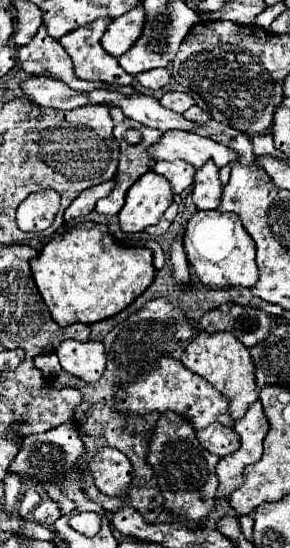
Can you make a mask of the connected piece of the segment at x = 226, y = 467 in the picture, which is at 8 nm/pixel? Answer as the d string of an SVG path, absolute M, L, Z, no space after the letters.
M261 402L251 404L245 416L235 422L235 432L241 436L241 448L231 456L221 458L221 462L217 464L217 478L219 478L217 496L231 494L231 470L243 470L247 464L255 464L261 458L263 438L267 430L269 422Z

